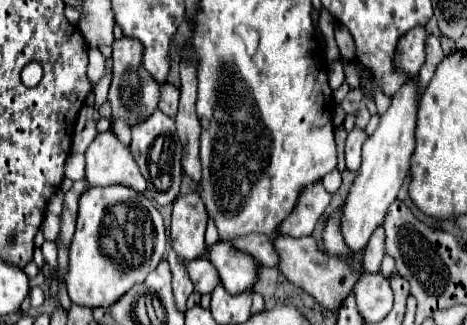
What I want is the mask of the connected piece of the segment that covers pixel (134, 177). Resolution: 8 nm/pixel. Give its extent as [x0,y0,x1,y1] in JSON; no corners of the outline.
[86,130,146,192]

